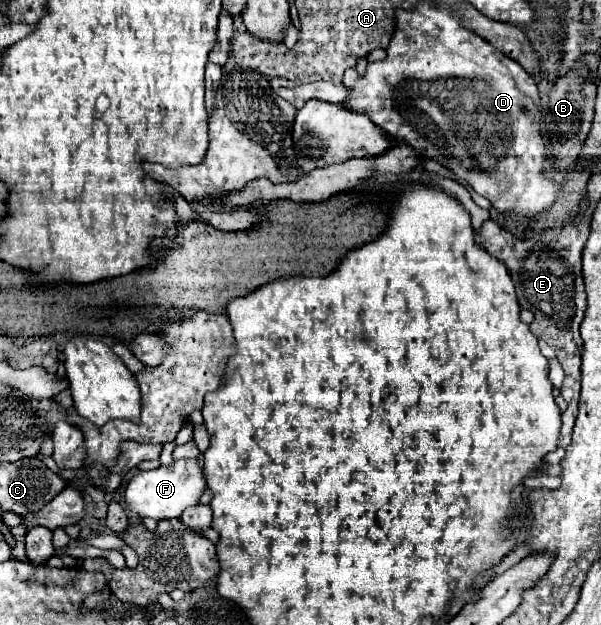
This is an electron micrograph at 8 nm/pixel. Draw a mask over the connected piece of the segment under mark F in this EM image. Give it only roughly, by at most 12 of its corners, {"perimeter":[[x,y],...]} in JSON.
{"perimeter":[[197,461],[141,471],[125,489],[133,519],[177,519],[207,487]]}

